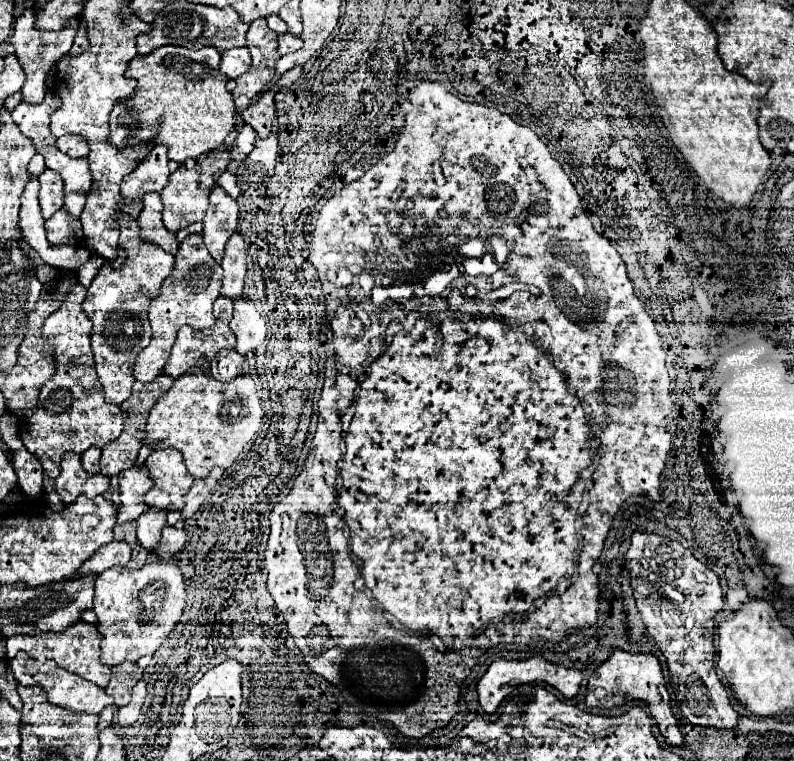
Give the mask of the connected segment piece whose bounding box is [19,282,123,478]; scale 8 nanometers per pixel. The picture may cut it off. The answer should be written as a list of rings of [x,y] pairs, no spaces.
[[[75,282],[67,292],[61,308],[53,312],[43,324],[43,342],[53,348],[55,372],[39,392],[37,412],[19,424],[19,436],[25,448],[37,456],[51,478],[57,478],[61,458],[65,452],[75,450],[83,454],[89,446],[103,448],[107,442],[119,438],[123,430],[121,408],[107,404],[103,386],[95,374],[95,362],[91,354],[91,320],[83,314],[81,302],[85,298],[85,286]]]

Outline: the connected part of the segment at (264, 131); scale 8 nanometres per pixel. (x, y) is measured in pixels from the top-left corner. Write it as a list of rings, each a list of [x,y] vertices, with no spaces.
[[[267,90],[261,94],[259,100],[255,100],[249,108],[241,112],[243,122],[249,124],[259,136],[267,136],[275,132],[275,102],[273,102],[275,92]]]

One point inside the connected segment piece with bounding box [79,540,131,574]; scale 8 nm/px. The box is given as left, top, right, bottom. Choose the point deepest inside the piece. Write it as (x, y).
(115, 553)

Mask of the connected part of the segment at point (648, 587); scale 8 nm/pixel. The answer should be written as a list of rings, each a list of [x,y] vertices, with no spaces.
[[[639,530],[631,536],[625,567],[647,632],[653,636],[667,660],[671,688],[679,700],[681,714],[689,724],[697,726],[739,728],[743,724],[743,716],[733,710],[727,688],[719,680],[715,668],[715,616],[723,610],[719,576],[699,562],[691,550],[683,548],[681,542]]]

